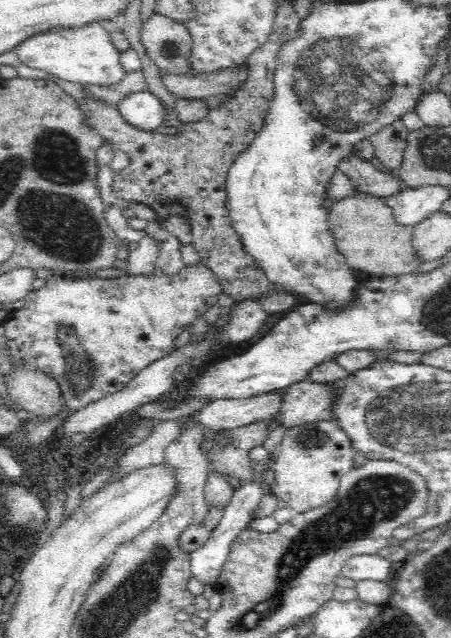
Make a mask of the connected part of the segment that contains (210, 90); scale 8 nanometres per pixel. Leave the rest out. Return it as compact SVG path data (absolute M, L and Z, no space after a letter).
M247 67L237 72L217 72L217 77L194 76L193 73L179 76L160 71L165 89L177 99L201 100L211 94L224 93L231 86L239 86L248 79Z

